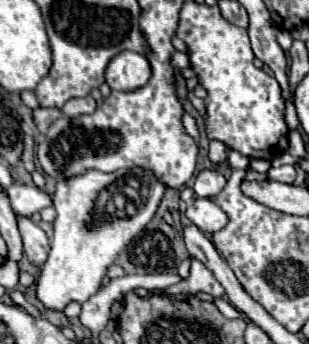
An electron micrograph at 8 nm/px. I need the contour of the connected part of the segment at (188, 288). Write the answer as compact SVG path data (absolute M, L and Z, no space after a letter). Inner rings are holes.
M192 259L192 267L190 267L190 277L182 283L176 285L176 291L182 295L196 295L198 291L206 291L212 297L222 297L222 285L216 281L214 273L210 273L210 269L206 269L200 261Z

